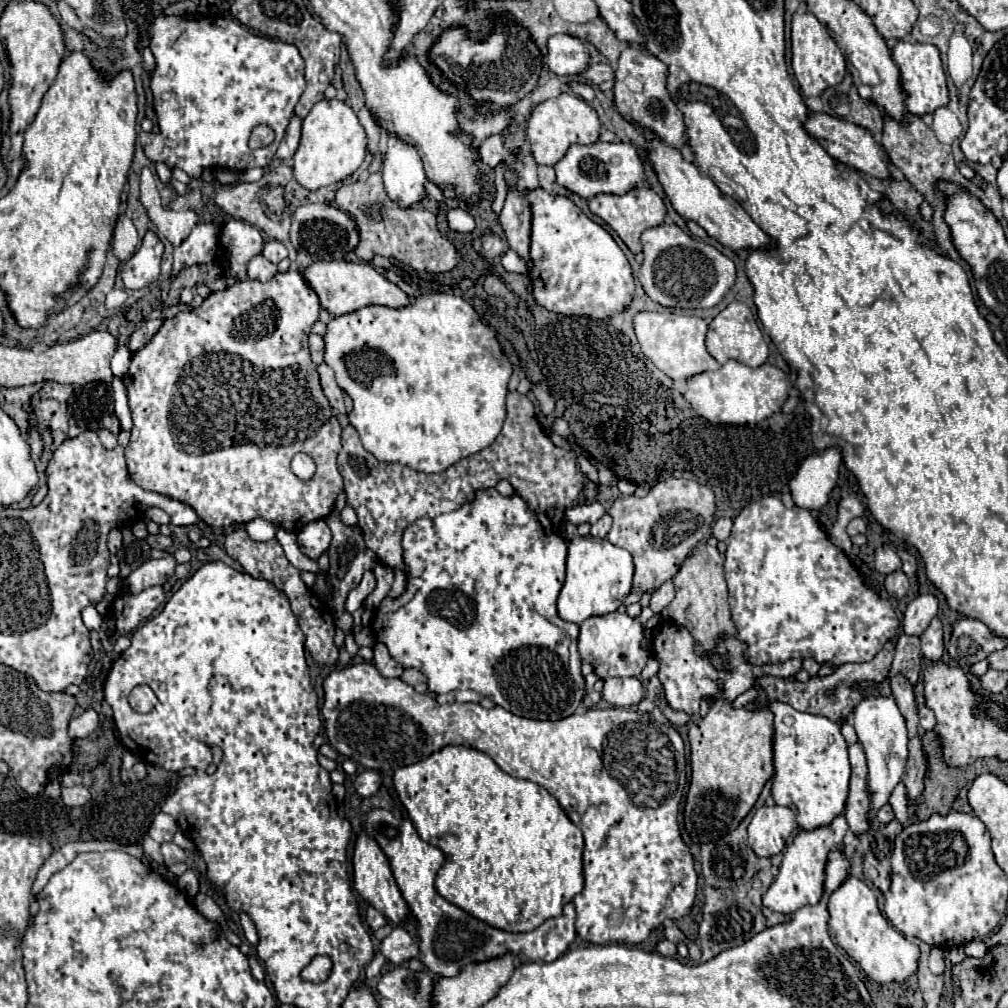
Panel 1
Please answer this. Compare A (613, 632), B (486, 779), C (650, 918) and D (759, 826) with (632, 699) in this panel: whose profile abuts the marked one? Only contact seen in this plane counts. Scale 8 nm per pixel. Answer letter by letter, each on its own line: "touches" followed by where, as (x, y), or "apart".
A: touches (622, 677)
B: apart
C: touches (623, 707)
D: apart

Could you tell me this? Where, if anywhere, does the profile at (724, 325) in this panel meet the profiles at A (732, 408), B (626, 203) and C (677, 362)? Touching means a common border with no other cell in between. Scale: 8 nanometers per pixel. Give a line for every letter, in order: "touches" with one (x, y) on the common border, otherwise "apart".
A: touches (743, 363)
B: apart
C: touches (707, 349)

